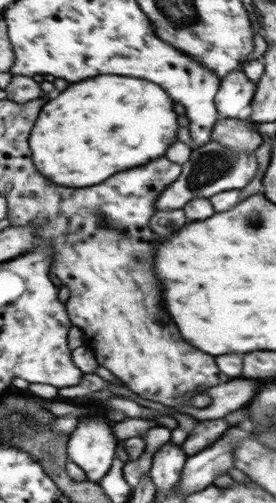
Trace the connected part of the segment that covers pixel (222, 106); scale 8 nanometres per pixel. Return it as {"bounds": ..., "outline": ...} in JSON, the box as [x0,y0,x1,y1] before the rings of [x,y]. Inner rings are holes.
{"bounds":[216,70,256,119],"outline":[[[240,70],[229,72],[220,80],[221,87],[218,89],[216,99],[218,113],[231,119],[249,118],[252,113],[251,101],[256,92],[256,84]]]}

